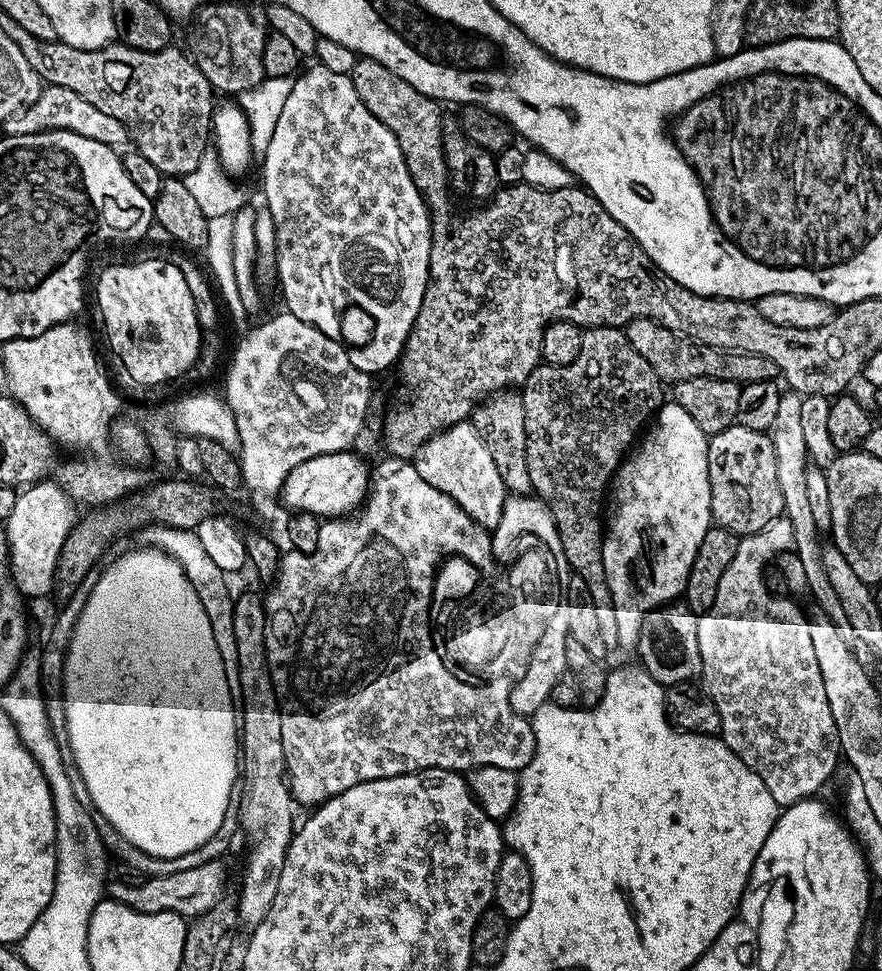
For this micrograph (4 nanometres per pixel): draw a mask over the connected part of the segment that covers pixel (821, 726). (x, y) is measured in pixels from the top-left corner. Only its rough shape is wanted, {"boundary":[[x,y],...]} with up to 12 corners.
{"boundary":[[743,537],[698,619],[718,735],[781,806],[842,756],[810,623]]}

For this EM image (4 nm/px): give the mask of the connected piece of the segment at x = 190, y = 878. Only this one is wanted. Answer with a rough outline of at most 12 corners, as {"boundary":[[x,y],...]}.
{"boundary":[[211,860],[106,892],[142,914],[201,916],[225,899],[228,872]]}

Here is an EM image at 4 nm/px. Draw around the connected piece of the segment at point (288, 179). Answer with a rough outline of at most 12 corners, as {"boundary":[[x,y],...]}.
{"boundary":[[351,75],[294,79],[264,161],[283,307],[395,365],[432,222]]}

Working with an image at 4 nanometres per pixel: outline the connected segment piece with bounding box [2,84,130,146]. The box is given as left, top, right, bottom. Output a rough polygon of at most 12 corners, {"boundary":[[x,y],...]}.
{"boundary":[[66,86],[2,121],[4,136],[73,132],[129,143],[127,126]]}

